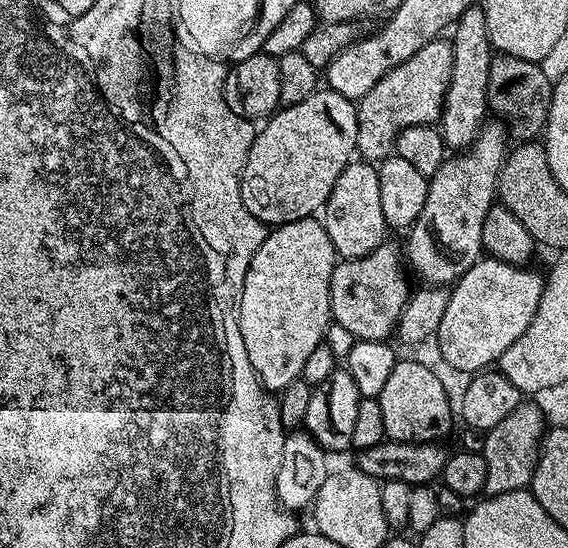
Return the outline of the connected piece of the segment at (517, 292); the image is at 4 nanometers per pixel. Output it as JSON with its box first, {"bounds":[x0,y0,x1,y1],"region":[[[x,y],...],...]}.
{"bounds":[435,256,545,375],"region":[[[486,256],[476,261],[468,271],[452,286],[447,303],[447,312],[443,314],[443,323],[439,323],[435,344],[441,357],[453,369],[464,375],[473,375],[485,371],[492,363],[500,362],[503,351],[527,331],[531,319],[535,319],[535,311],[539,307],[539,299],[543,295],[545,277],[537,274],[533,267],[522,267],[503,263],[499,259]]]}

